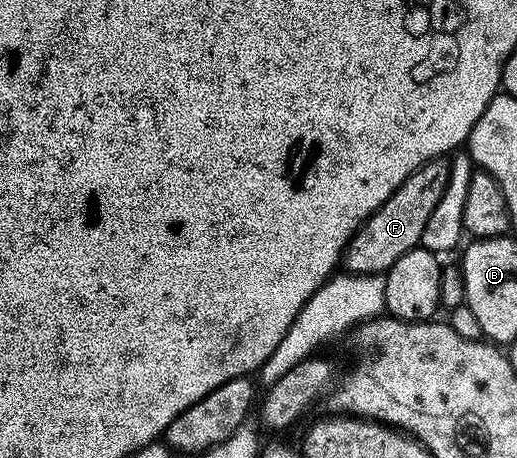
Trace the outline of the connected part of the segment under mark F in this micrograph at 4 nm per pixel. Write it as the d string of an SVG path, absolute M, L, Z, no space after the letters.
M445 157L423 163L366 219L343 254L343 265L348 272L384 275L399 260L399 255L407 255L407 251L420 246L423 227L427 227L431 211L435 211L439 199L443 199L443 191L447 191L449 166Z

